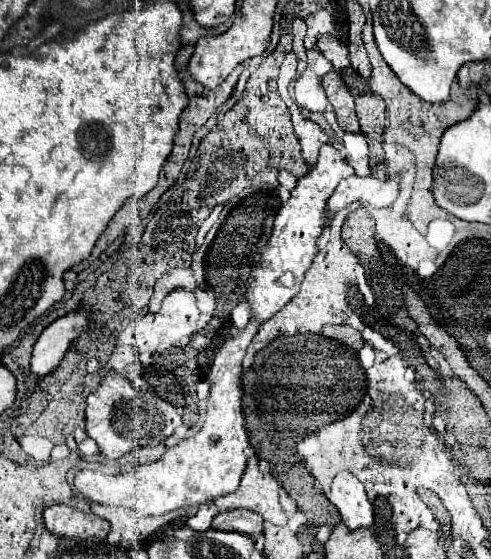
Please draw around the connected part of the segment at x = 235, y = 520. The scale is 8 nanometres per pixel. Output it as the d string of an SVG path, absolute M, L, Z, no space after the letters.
M233 509L233 511L225 511L219 513L213 519L213 529L221 529L221 531L237 531L237 533L245 533L249 535L253 541L257 541L263 533L263 519L261 515L247 511L247 509Z

